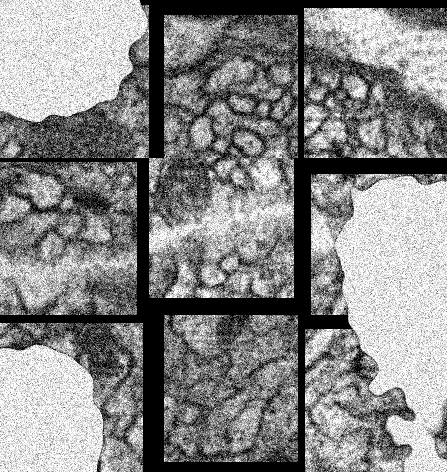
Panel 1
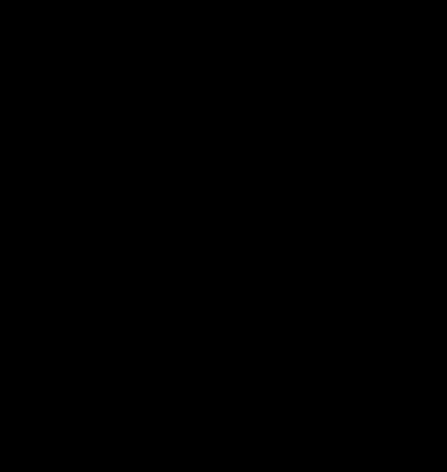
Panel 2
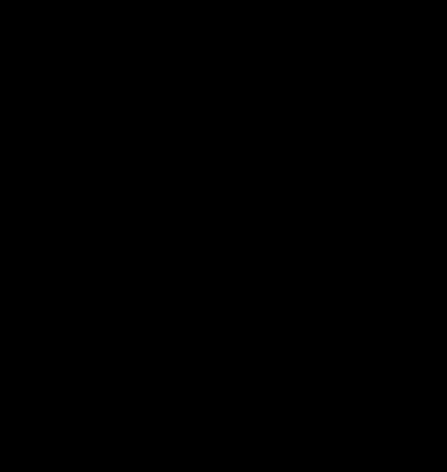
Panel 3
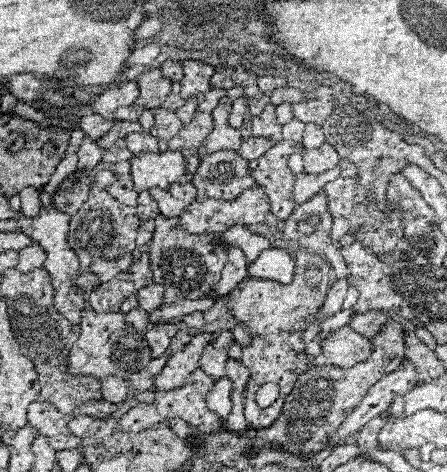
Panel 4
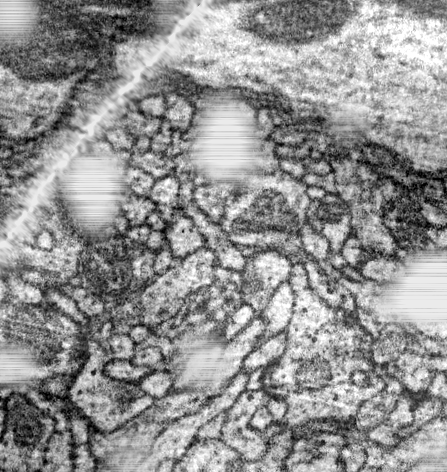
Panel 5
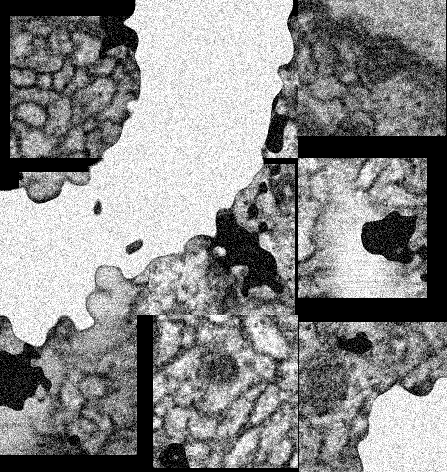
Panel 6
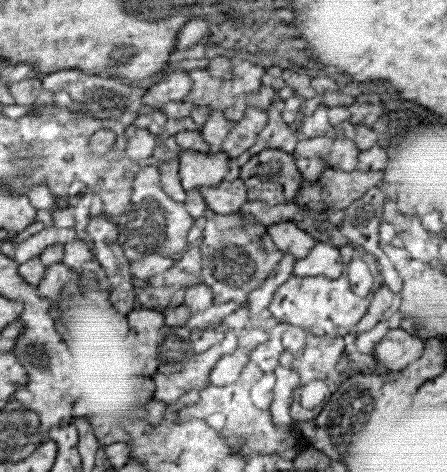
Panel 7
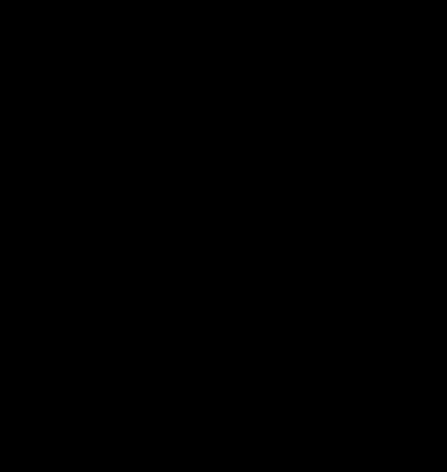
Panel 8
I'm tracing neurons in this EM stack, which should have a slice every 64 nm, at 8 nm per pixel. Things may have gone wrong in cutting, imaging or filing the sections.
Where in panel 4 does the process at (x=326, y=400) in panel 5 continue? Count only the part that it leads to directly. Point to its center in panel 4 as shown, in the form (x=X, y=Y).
(x=277, y=314)

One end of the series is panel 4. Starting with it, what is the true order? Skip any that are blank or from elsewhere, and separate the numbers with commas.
4, 7, 6, 1, 5

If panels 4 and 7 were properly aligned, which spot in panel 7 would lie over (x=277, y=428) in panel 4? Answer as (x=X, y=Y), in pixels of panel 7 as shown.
(x=321, y=426)

